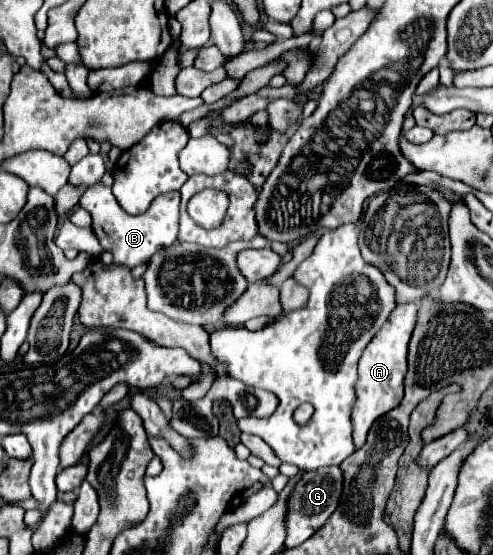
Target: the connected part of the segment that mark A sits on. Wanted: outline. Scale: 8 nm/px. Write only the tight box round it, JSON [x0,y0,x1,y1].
[352,302,418,448]

